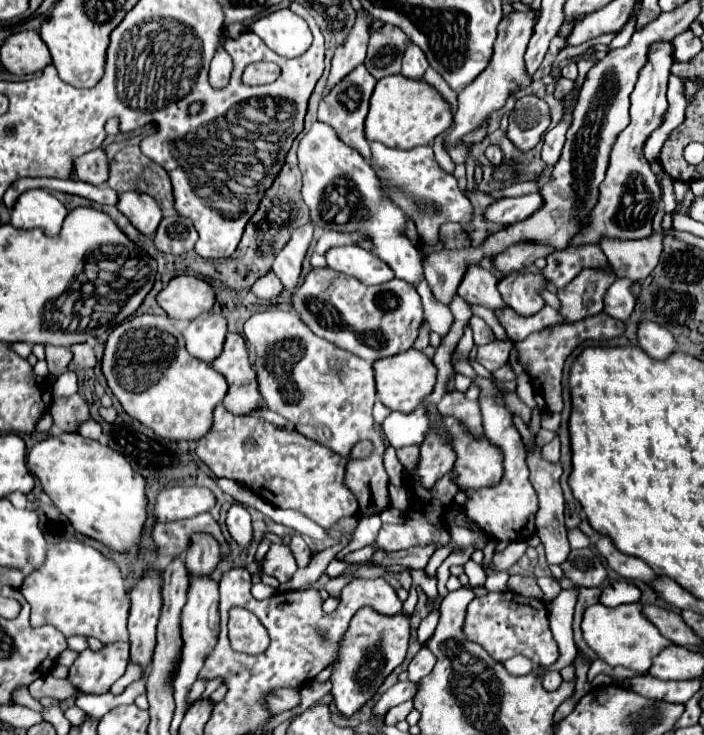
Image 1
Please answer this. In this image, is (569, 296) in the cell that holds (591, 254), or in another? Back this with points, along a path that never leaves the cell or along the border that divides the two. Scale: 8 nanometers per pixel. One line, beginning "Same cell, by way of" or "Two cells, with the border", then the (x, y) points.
Two cells, with the border (557, 290), (569, 285), (573, 278), (576, 278), (584, 269), (592, 268), (595, 270), (607, 270), (607, 272), (612, 271)

